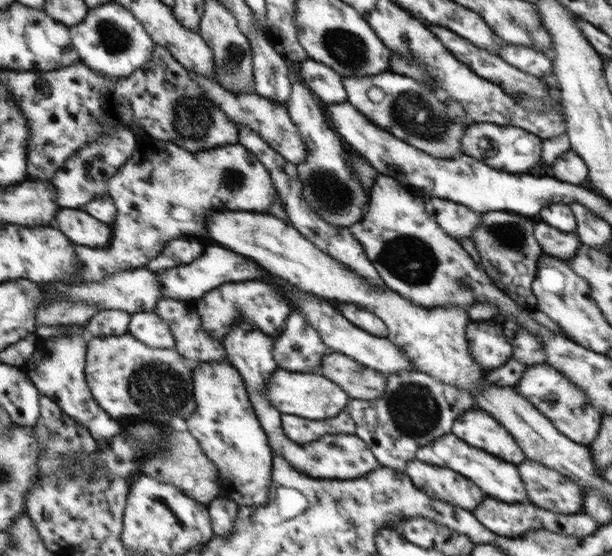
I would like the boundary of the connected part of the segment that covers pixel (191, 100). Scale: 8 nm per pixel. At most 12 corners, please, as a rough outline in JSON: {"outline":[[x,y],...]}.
{"outline":[[163,46],[114,103],[139,136],[192,152],[239,127]]}

